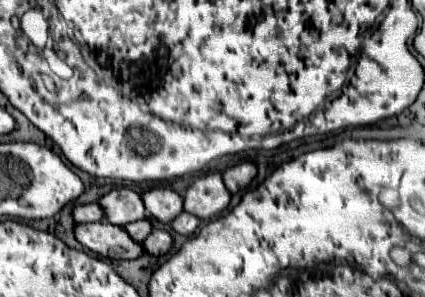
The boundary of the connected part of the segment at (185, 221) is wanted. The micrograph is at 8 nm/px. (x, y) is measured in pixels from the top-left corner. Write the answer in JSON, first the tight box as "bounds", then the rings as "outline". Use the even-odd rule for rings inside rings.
{"bounds":[172,212,200,236],"outline":[[[182,212],[174,222],[172,222],[172,228],[176,230],[176,232],[180,232],[180,234],[184,234],[184,236],[190,236],[198,226],[200,226],[200,218],[196,218],[196,216],[192,216],[192,214],[188,214],[188,212]]]}

